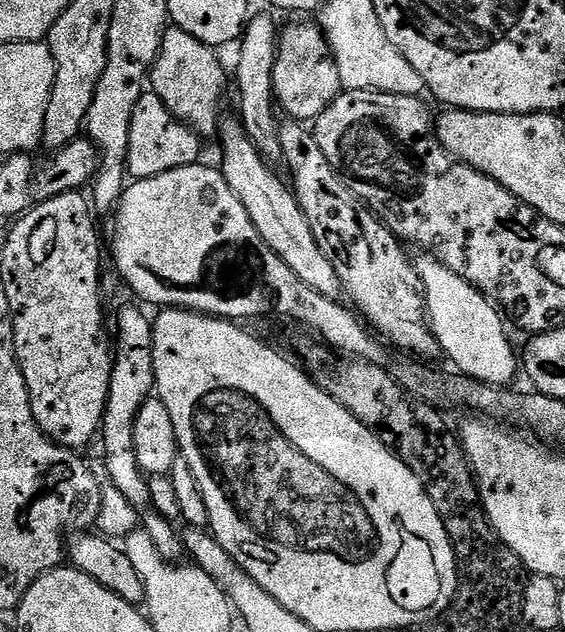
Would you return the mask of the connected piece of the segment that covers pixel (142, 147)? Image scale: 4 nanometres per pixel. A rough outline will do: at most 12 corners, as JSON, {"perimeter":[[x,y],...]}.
{"perimeter":[[145,91],[130,114],[127,175],[195,164],[201,137]]}

